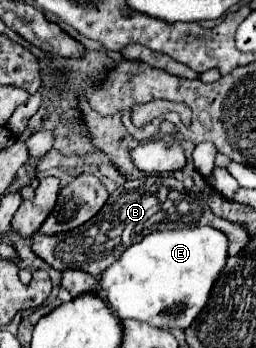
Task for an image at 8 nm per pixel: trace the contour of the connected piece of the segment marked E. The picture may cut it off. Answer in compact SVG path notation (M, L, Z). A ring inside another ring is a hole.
M193 227L193 229L175 229L175 231L155 231L143 237L139 243L131 245L117 263L105 269L101 277L101 289L107 295L109 305L121 319L139 319L153 327L161 329L187 329L197 313L207 305L209 293L221 275L221 269L227 261L229 239L225 233L213 227Z

